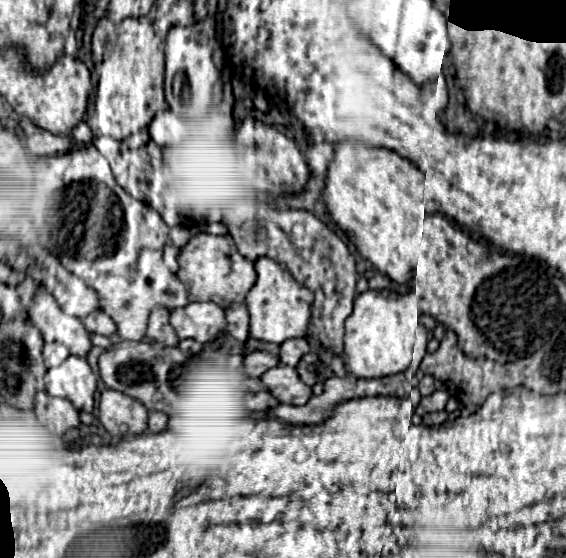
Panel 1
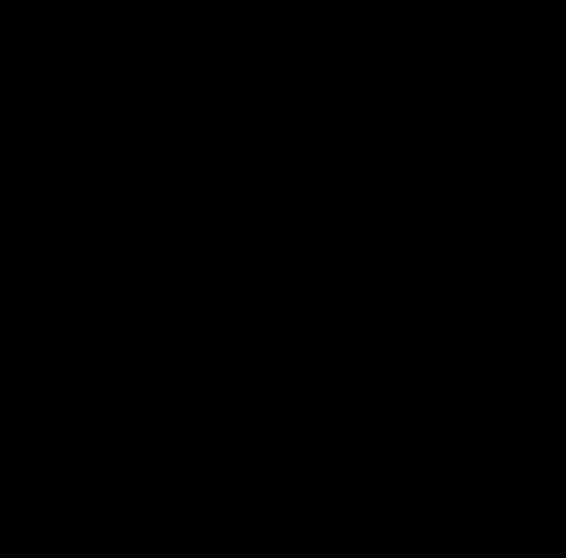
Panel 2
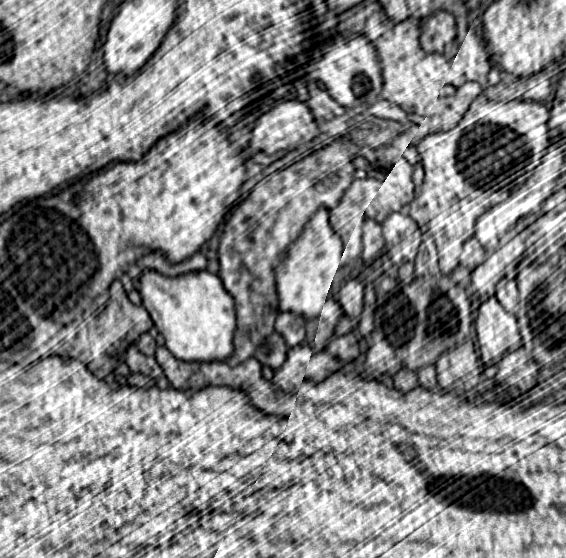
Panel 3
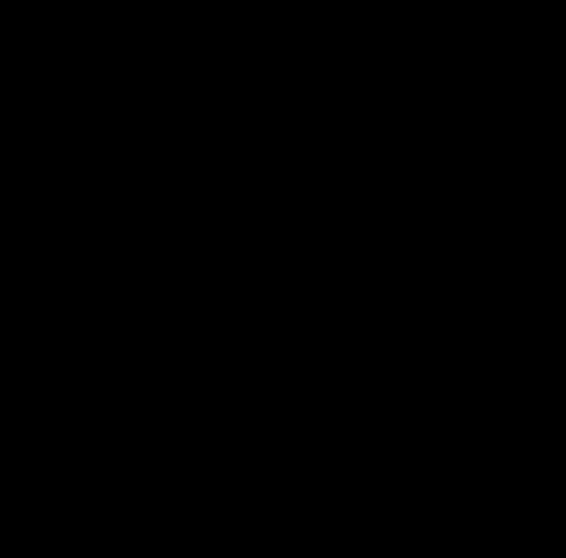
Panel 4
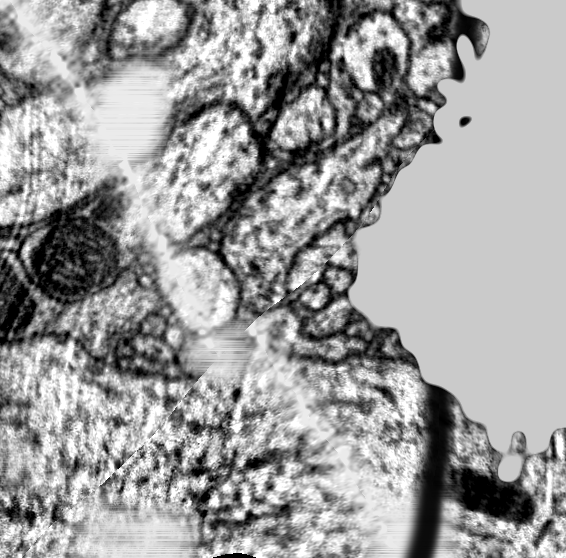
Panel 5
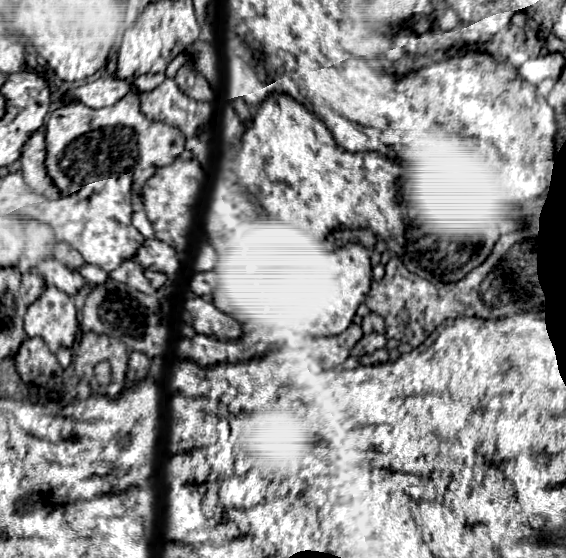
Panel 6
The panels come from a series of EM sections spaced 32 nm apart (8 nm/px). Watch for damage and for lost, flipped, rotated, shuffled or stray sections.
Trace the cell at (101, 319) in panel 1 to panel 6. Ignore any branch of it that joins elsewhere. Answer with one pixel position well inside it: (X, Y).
(68, 257)

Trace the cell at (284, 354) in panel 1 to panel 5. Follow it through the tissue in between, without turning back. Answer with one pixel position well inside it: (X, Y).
(340, 279)

